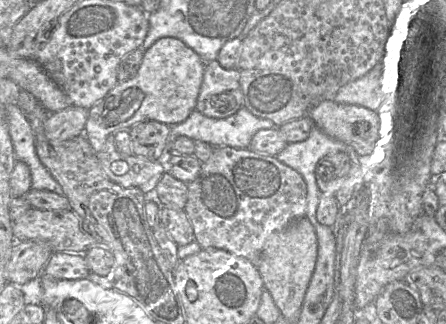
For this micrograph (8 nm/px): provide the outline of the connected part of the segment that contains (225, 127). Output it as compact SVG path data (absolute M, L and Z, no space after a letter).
M245 107L241 108L236 114L223 119L210 118L194 110L185 121L171 127L167 142L168 156L175 154L173 153L173 143L180 136L189 137L194 141L206 142L214 148L232 147L246 149L249 147L253 136L259 130L275 128L277 126L273 121L255 116Z

